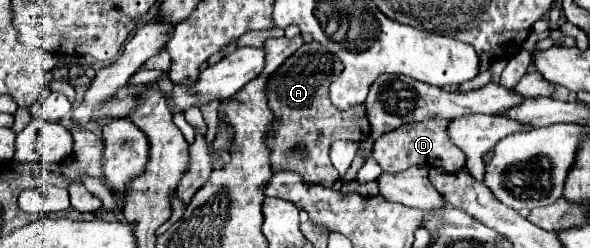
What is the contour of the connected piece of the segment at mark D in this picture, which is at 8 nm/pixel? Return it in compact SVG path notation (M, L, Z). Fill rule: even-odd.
M429 118L427 122L409 122L407 126L399 126L399 130L387 132L373 144L373 158L385 172L403 172L411 166L439 166L453 174L455 170L465 166L463 152L451 144L447 134L445 118Z

